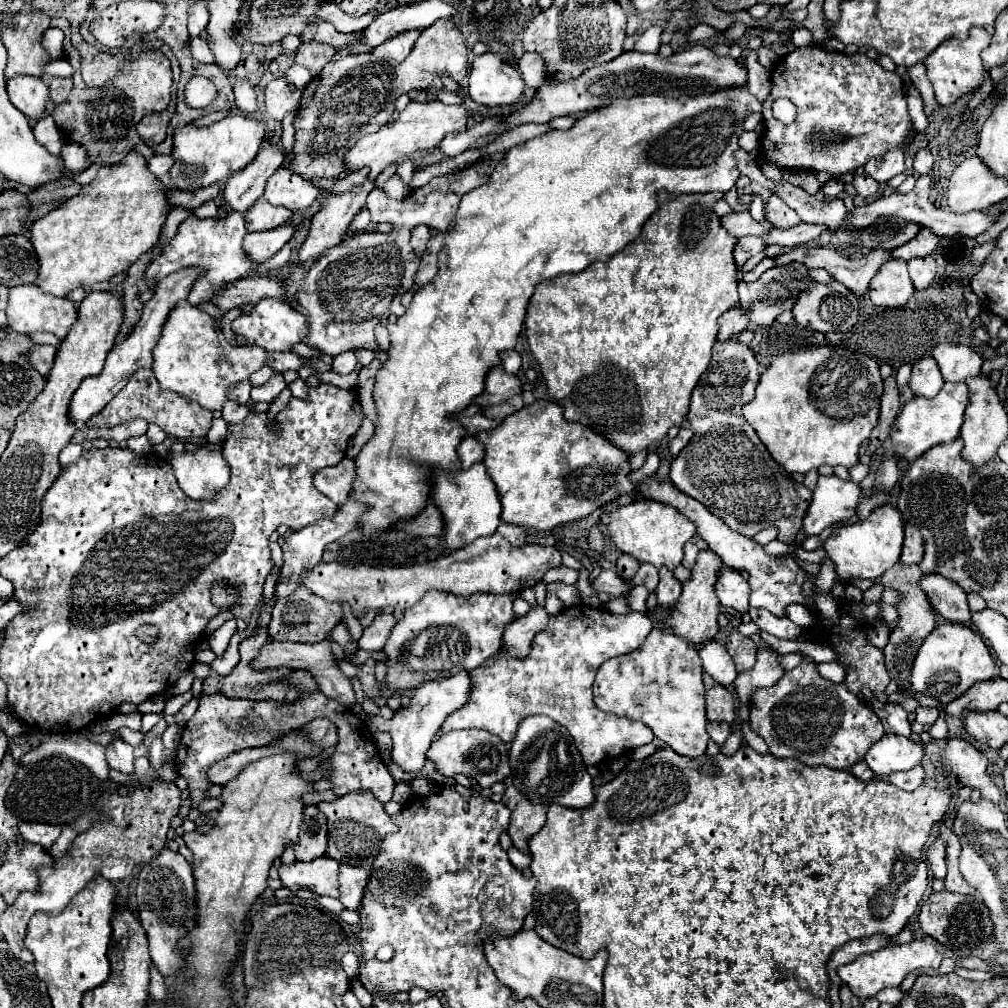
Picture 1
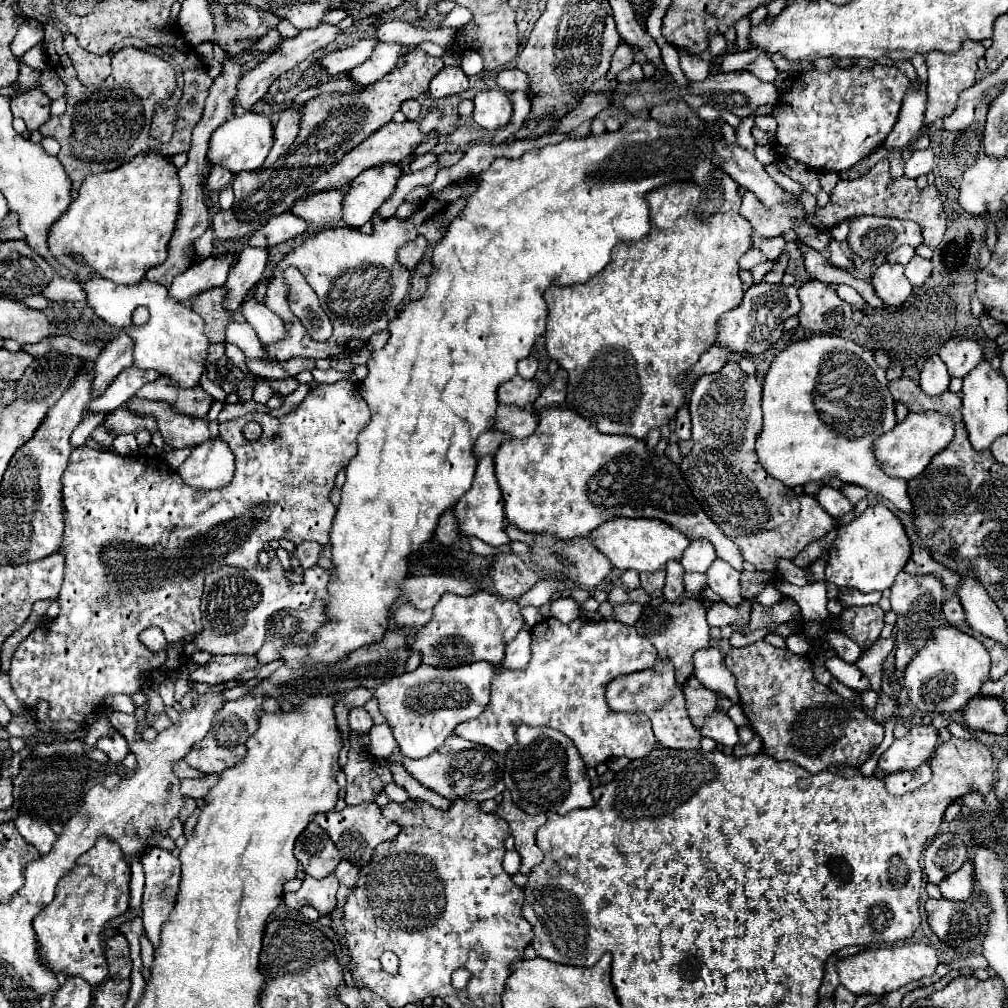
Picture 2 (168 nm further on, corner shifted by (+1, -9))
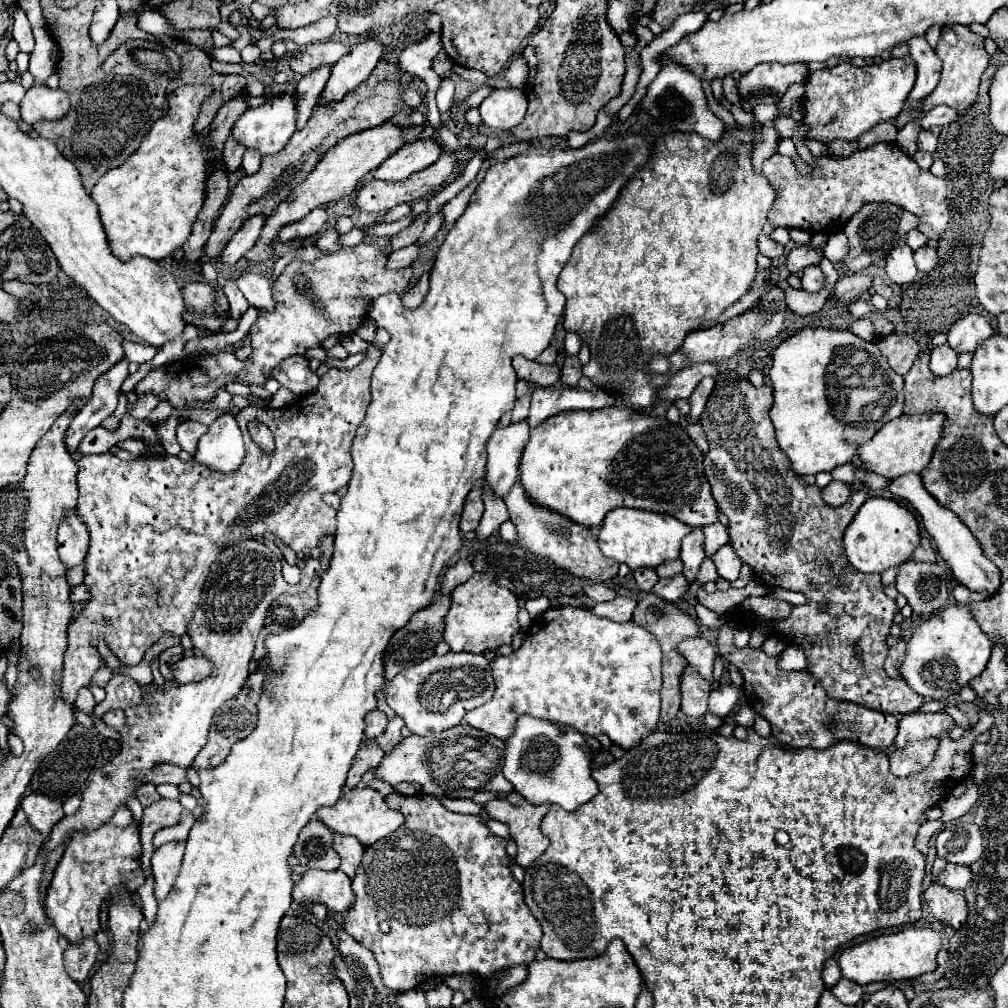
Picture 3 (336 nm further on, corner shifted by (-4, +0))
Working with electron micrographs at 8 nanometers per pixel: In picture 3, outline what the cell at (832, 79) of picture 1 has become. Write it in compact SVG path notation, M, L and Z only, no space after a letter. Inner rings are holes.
M908 55L902 59L876 61L864 67L838 63L832 69L812 71L802 97L802 105L806 109L804 123L810 125L808 139L818 139L822 143L830 143L834 139L854 141L874 125L894 119L904 109L906 95L912 91L914 79L916 67Z

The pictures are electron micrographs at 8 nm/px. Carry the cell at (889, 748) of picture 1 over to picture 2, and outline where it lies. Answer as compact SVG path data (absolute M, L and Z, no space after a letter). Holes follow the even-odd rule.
M913 726L907 736L895 740L879 758L877 768L883 774L913 770L929 762L937 744L937 730L933 726Z

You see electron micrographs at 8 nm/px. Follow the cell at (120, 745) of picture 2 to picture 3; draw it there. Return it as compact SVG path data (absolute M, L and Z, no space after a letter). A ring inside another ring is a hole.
M112 709L112 711L106 711L104 713L104 723L108 725L108 727L112 727L112 729L120 729L122 725L124 725L124 721L126 721L126 717L124 717L124 711L120 711L120 709Z

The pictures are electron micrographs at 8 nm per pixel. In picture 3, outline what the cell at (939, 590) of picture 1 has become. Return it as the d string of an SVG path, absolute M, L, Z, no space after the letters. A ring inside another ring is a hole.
M956 585L954 591L952 591L952 595L954 595L954 599L958 603L972 603L972 601L984 601L984 599L988 599L988 595L978 595L978 593L970 591L968 587L962 587L962 585Z

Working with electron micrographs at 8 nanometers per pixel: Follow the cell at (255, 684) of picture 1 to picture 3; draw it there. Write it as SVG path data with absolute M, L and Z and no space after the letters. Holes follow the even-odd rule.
M438 593L434 603L428 605L426 609L418 611L416 615L412 615L412 619L394 633L394 637L390 639L390 645L384 653L384 659L386 659L386 681L394 679L402 669L406 667L412 667L428 657L434 655L434 649L438 643L442 643L442 627L444 627L444 617L446 617L446 611L450 609L450 595L442 595Z

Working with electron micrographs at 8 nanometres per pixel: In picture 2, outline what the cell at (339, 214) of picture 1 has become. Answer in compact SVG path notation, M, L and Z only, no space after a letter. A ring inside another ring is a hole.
M397 164L375 166L361 172L345 192L343 222L351 228L361 228L371 220L373 212L389 198L401 170Z

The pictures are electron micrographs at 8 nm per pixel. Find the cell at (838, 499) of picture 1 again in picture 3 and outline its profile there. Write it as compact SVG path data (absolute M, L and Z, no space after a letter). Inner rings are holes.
M830 481L828 487L822 489L822 501L830 507L840 507L848 501L852 489L846 485L846 483L840 483L840 481Z

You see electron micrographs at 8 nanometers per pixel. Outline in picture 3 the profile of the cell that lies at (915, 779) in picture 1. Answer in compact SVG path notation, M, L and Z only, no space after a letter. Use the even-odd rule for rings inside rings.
M920 739L918 743L908 743L906 747L894 747L890 751L890 773L892 775L912 775L934 759L934 751L938 747L938 739Z

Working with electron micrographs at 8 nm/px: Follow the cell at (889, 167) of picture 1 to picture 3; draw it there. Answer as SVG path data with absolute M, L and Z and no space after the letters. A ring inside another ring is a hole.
M918 35L918 39L910 39L908 51L910 51L910 57L916 61L916 69L918 69L918 79L916 79L914 89L910 91L908 105L920 105L924 95L936 89L940 81L942 61L934 53L934 49L928 45L924 35Z

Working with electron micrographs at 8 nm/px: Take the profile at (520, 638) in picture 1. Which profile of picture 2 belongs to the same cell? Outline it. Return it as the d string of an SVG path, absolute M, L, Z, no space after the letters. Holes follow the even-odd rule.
M509 642L505 646L505 656L497 668L485 662L473 662L459 668L433 668L419 666L413 672L405 672L387 680L375 690L379 710L385 716L399 752L405 758L425 758L435 752L447 736L453 734L455 726L477 718L489 704L489 688L493 674L497 670L521 670L527 668L531 660L531 642Z

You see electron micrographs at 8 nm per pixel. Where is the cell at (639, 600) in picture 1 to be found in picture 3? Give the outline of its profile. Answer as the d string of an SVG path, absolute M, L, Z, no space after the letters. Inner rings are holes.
M618 595L614 601L596 603L596 605L592 607L592 611L594 611L598 617L606 617L606 619L612 619L612 621L616 621L616 623L626 623L626 621L630 621L634 607L636 607L636 601Z

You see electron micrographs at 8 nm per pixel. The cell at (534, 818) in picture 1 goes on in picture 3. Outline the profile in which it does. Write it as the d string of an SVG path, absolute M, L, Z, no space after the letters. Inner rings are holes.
M516 791L506 799L494 799L484 807L490 819L508 825L510 837L518 847L516 863L524 869L548 849L548 839L540 831L540 821L548 813L548 807L550 803L526 803L526 799L522 799L522 795L518 795Z

